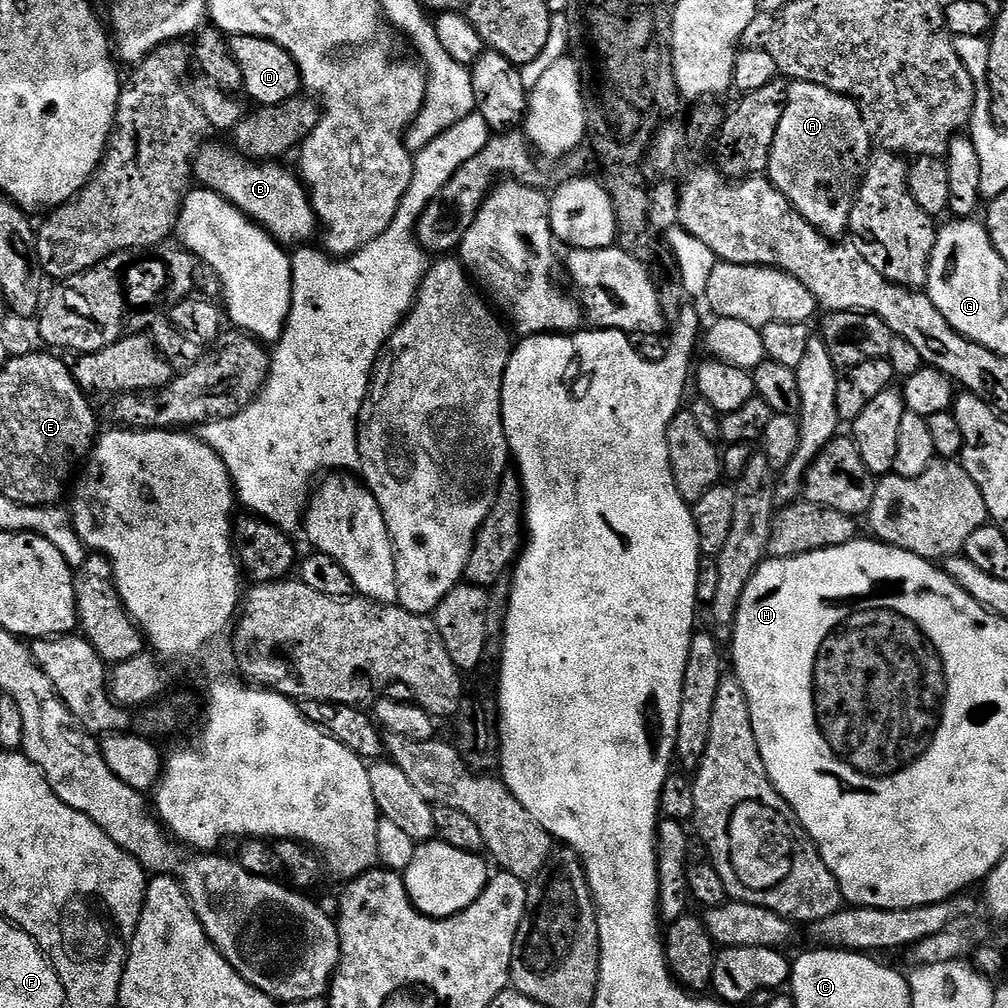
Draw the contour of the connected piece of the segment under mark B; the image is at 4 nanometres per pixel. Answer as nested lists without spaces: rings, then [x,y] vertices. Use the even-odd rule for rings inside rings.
[[[201,143],[200,151],[197,152],[194,161],[194,176],[203,187],[210,188],[222,198],[226,198],[233,204],[243,216],[248,217],[260,225],[273,240],[281,245],[300,246],[318,232],[316,212],[312,208],[312,201],[308,199],[308,189],[304,187],[299,175],[288,168],[283,168],[280,162],[257,162],[249,160],[247,156],[240,155],[235,147],[223,148],[220,144]]]

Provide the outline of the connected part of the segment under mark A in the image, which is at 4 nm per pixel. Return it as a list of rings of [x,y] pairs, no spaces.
[[[796,82],[788,89],[788,101],[783,109],[778,130],[774,134],[774,146],[770,150],[770,162],[766,173],[768,179],[813,224],[820,226],[832,220],[834,227],[847,229],[852,204],[856,201],[856,191],[864,179],[868,158],[874,151],[872,139],[866,130],[866,122],[858,106],[848,96],[838,94],[826,86]]]

